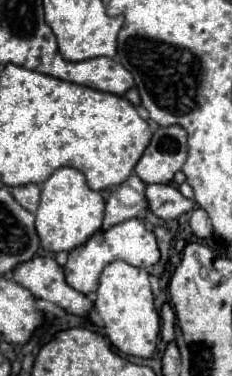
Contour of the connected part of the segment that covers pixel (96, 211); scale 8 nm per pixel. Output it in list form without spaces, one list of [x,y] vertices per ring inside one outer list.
[[[59,168],[41,188],[41,204],[35,212],[35,226],[45,252],[57,254],[61,250],[71,252],[73,248],[83,246],[103,222],[105,202],[103,196],[91,190],[85,182],[85,176],[75,168]]]

